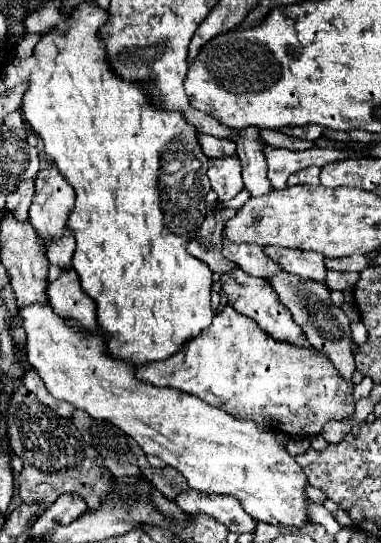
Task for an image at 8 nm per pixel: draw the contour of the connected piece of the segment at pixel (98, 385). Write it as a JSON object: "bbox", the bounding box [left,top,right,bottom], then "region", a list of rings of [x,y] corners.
{"bbox":[20,305,310,527],"region":[[[26,305],[20,309],[20,317],[24,321],[26,331],[28,363],[38,371],[46,389],[56,399],[72,403],[76,409],[86,411],[94,419],[104,419],[120,427],[126,435],[136,439],[136,443],[142,447],[146,455],[156,455],[166,465],[178,469],[192,489],[210,495],[216,493],[236,497],[254,521],[284,527],[304,527],[306,523],[310,523],[306,511],[310,503],[306,495],[308,479],[302,467],[286,451],[286,447],[278,443],[276,433],[272,429],[260,427],[254,421],[238,421],[226,411],[220,411],[218,407],[212,407],[202,399],[182,393],[178,389],[162,389],[138,381],[134,377],[132,363],[106,355],[106,341],[100,335],[72,327],[68,319],[62,319],[58,313],[54,313],[50,305]]]}

